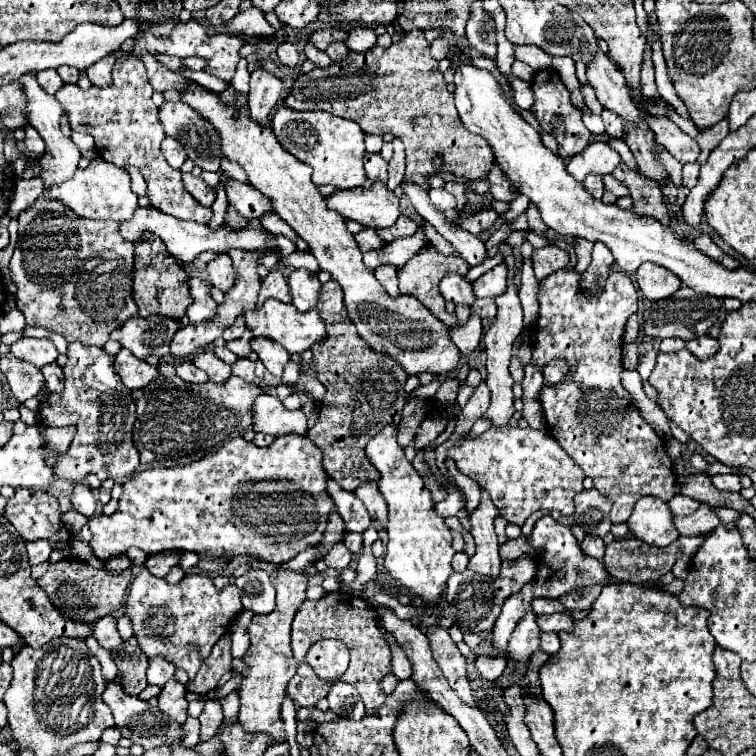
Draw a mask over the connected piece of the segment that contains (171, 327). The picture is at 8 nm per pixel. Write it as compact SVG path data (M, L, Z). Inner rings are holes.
M149 316L149 318L131 318L127 324L111 332L111 340L117 340L123 348L131 350L137 358L145 360L147 356L167 356L173 334L179 330L179 324L171 318Z

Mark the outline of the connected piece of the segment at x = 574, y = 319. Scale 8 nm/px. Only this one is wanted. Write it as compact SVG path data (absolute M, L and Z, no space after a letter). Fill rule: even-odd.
M611 266L605 288L597 296L587 296L581 290L579 282L581 274L575 268L561 268L559 272L553 272L551 276L539 280L539 318L533 326L533 364L543 370L545 362L561 358L569 366L567 376L559 384L543 384L539 402L543 406L549 432L555 436L555 440L559 440L565 452L583 468L585 476L593 478L595 488L611 500L611 522L623 524L627 522L627 516L631 516L635 500L639 500L641 496L657 496L667 502L675 494L675 472L673 462L665 452L665 440L657 436L657 432L645 422L639 408L633 404L631 394L621 384L621 346L625 322L633 312L637 312L637 290L631 278L617 266Z

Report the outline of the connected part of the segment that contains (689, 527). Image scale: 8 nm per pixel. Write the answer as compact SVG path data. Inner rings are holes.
M701 504L697 508L697 512L693 512L689 516L675 518L675 528L677 528L679 536L697 536L703 532L713 532L717 526L719 526L719 520L707 504Z

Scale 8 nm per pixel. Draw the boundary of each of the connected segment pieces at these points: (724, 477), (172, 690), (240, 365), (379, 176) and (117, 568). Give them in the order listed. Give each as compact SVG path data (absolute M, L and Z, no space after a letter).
M715 474L715 476L711 476L711 482L719 490L725 490L725 492L739 492L741 490L739 476L735 476L735 474Z
M171 678L159 694L159 710L165 716L169 716L171 720L177 720L179 724L183 724L183 720L187 718L185 692L187 692L187 688L183 684L179 684L175 678Z
M239 358L233 366L231 366L233 374L243 378L245 382L255 382L255 362L249 358Z
M365 154L363 156L363 164L365 164L365 172L367 172L367 178L371 182L375 180L387 180L387 162L379 156L379 154Z
M115 556L107 562L107 570L111 570L111 572L121 572L125 568L131 568L131 562L127 556Z

